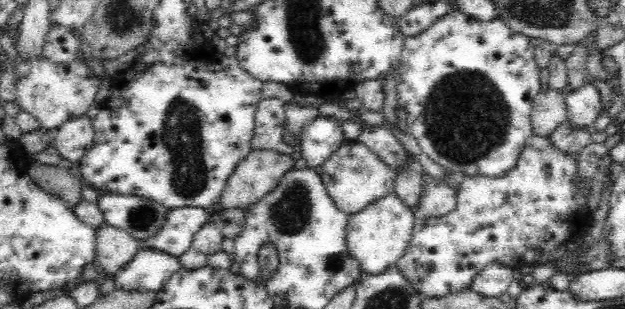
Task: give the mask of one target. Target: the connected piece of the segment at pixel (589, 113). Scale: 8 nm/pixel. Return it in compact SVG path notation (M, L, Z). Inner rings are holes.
M586 82L583 87L564 97L566 101L566 120L570 129L592 131L601 111L602 103L597 89Z

